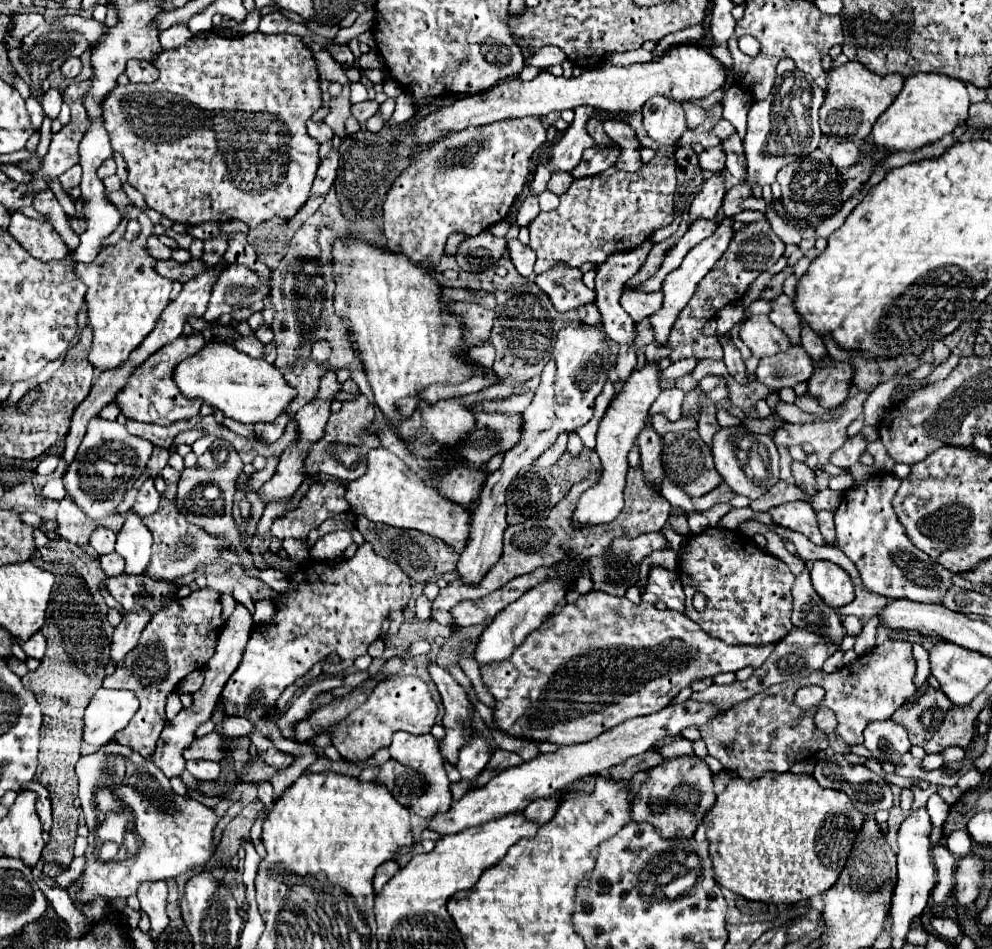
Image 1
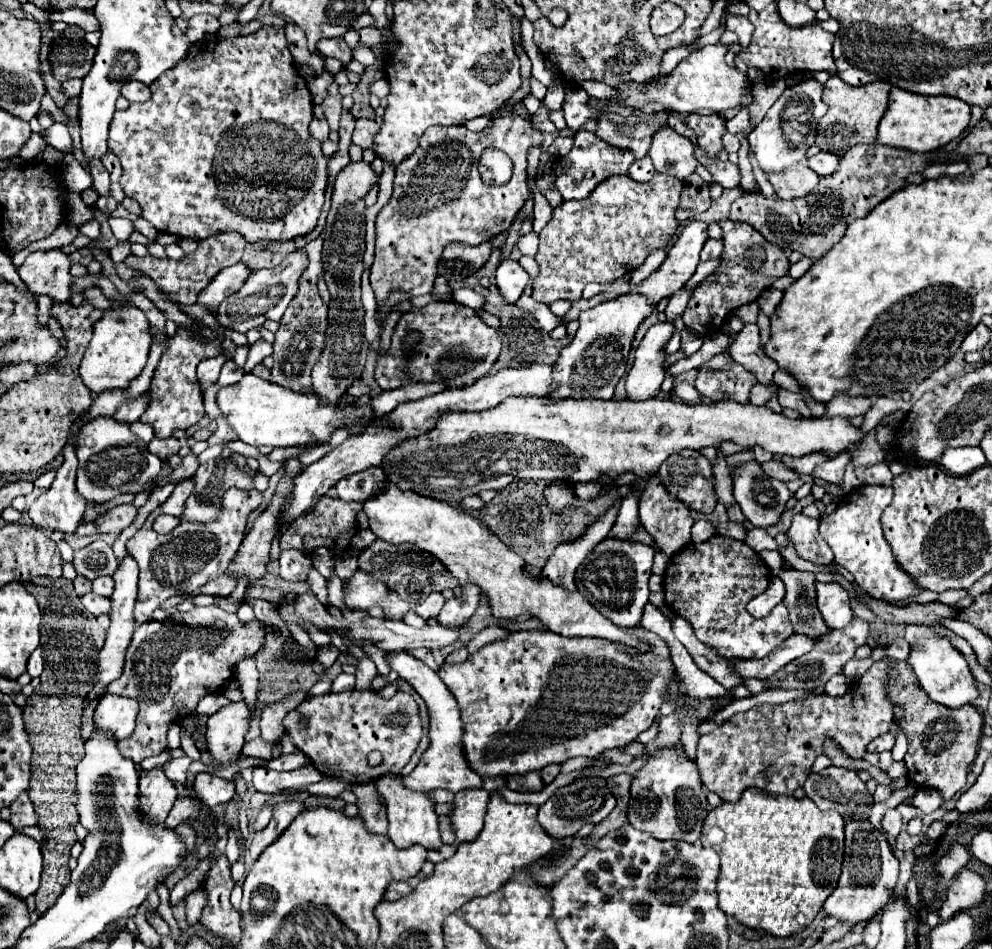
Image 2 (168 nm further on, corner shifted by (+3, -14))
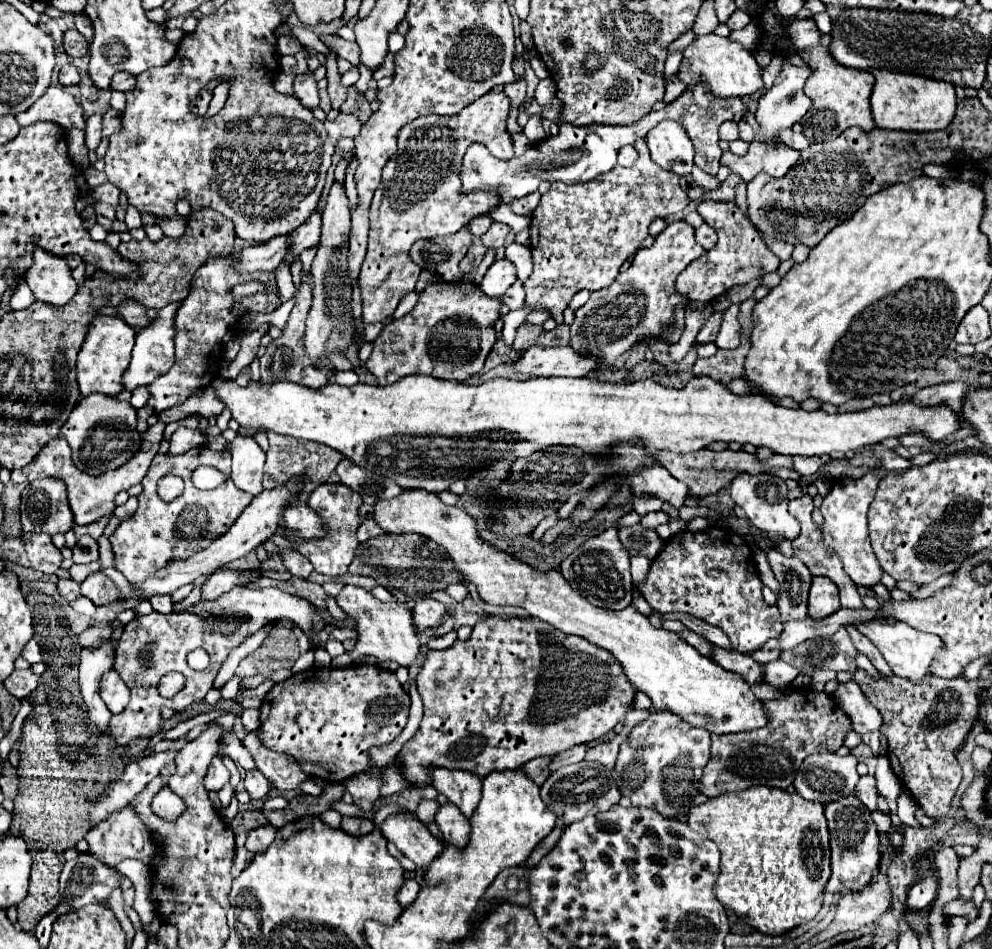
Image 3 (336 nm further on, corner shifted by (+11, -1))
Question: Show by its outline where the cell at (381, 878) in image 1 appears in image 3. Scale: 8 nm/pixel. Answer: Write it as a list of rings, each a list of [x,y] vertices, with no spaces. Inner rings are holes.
[[[404,879],[402,887],[398,889],[398,895],[396,895],[398,901],[400,901],[400,905],[404,907],[404,905],[412,903],[412,899],[418,895],[418,889],[420,889],[418,881],[414,881],[414,879]]]

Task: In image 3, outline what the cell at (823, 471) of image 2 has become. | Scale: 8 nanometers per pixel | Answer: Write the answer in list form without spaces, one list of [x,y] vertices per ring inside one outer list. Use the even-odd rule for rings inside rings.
[[[796,457],[794,459],[794,469],[800,473],[800,475],[814,475],[822,465],[822,459],[820,457]]]

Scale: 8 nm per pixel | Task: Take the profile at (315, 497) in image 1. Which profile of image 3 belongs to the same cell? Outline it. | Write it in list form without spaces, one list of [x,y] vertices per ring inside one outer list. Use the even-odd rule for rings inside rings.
[[[322,483],[318,485],[307,500],[307,504],[312,508],[322,519],[324,523],[324,531],[326,535],[320,539],[310,539],[304,541],[302,537],[298,539],[294,535],[292,529],[286,529],[284,533],[288,535],[290,541],[294,541],[298,545],[298,551],[310,559],[310,563],[314,565],[314,571],[330,575],[330,577],[338,577],[344,575],[348,571],[348,563],[352,561],[352,555],[358,547],[358,539],[356,539],[356,529],[358,525],[364,521],[358,515],[358,507],[362,505],[362,499],[356,491],[352,491],[350,487],[342,485],[342,483]]]

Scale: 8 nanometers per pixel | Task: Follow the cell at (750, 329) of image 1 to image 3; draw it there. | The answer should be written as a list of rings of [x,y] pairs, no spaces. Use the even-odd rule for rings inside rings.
[[[732,305],[726,309],[720,333],[716,337],[716,345],[720,349],[736,349],[740,345],[740,323],[738,323],[738,305]]]

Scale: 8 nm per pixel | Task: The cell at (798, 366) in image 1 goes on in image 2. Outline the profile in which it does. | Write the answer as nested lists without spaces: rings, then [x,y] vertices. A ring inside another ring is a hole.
[[[756,384],[756,386],[754,386],[754,390],[752,390],[752,396],[750,396],[750,402],[752,402],[752,404],[756,404],[756,406],[762,406],[762,404],[766,404],[766,402],[768,402],[768,398],[770,398],[776,390],[778,390],[778,386],[776,386],[776,384],[772,384],[772,386]]]

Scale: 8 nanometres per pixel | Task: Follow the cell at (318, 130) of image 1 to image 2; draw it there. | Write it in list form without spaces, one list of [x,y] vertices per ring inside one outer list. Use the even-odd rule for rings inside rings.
[[[314,118],[312,124],[310,124],[310,132],[312,132],[312,136],[314,136],[316,140],[320,140],[320,142],[328,140],[328,134],[330,134],[328,122],[326,122],[324,118]]]

